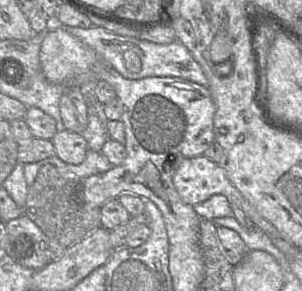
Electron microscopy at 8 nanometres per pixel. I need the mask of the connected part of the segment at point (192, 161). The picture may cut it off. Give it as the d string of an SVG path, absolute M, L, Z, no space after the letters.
M205 156L183 159L176 168L173 185L183 203L194 206L208 200L216 194L224 195L230 204L238 206L252 220L254 225L267 236L276 231L270 223L260 217L257 210L242 196L236 187L230 182L225 171L216 163Z

